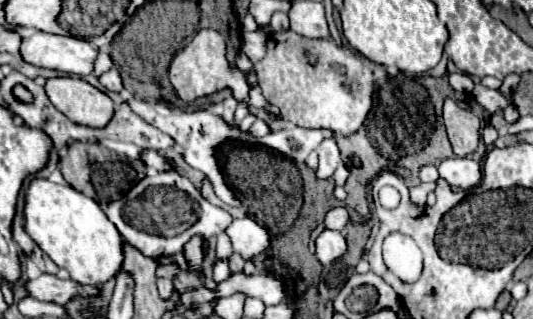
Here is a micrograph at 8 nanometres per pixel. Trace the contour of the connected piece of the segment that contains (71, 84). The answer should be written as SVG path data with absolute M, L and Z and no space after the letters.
M81 77L47 79L45 93L49 101L73 123L103 127L113 115L111 97Z

